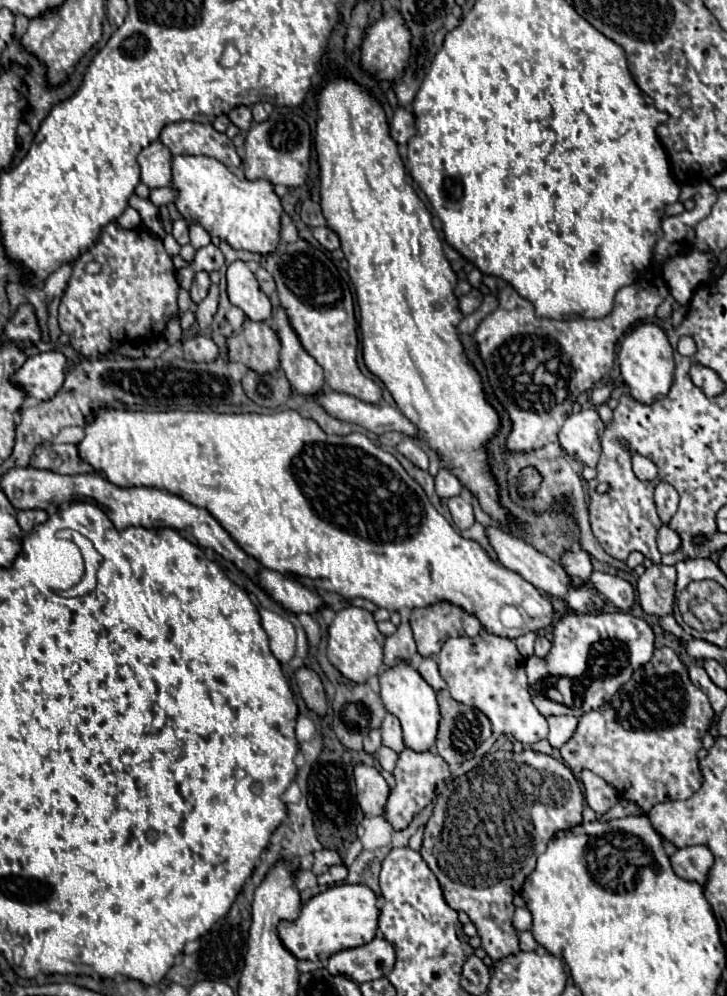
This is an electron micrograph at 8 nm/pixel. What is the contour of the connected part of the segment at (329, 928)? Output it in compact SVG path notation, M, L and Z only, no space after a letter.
M343 883L343 885L329 887L327 891L309 899L303 905L297 921L279 925L279 937L283 945L297 959L325 963L333 953L339 953L343 949L353 949L373 941L379 923L379 913L381 911L377 907L377 897L367 885Z

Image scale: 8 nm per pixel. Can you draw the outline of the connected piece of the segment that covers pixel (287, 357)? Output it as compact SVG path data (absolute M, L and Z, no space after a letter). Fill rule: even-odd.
M281 305L275 309L275 325L281 341L281 369L285 371L291 389L301 395L315 395L325 387L323 369L315 363L315 359L303 349L295 329L289 323L289 315Z

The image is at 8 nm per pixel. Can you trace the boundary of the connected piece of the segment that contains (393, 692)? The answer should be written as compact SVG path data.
M397 661L393 667L381 671L379 685L381 685L381 701L385 709L401 721L405 745L415 751L431 749L439 725L439 707L435 701L433 687L419 675L419 671L413 669L409 661Z

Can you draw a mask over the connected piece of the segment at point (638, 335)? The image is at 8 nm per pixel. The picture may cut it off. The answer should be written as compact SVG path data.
M637 323L623 337L617 357L619 357L619 367L621 367L623 381L629 385L631 395L637 401L649 403L649 401L655 401L657 397L669 393L669 387L673 383L673 371L675 371L673 347L669 345L667 335L659 325L655 325L655 323Z

